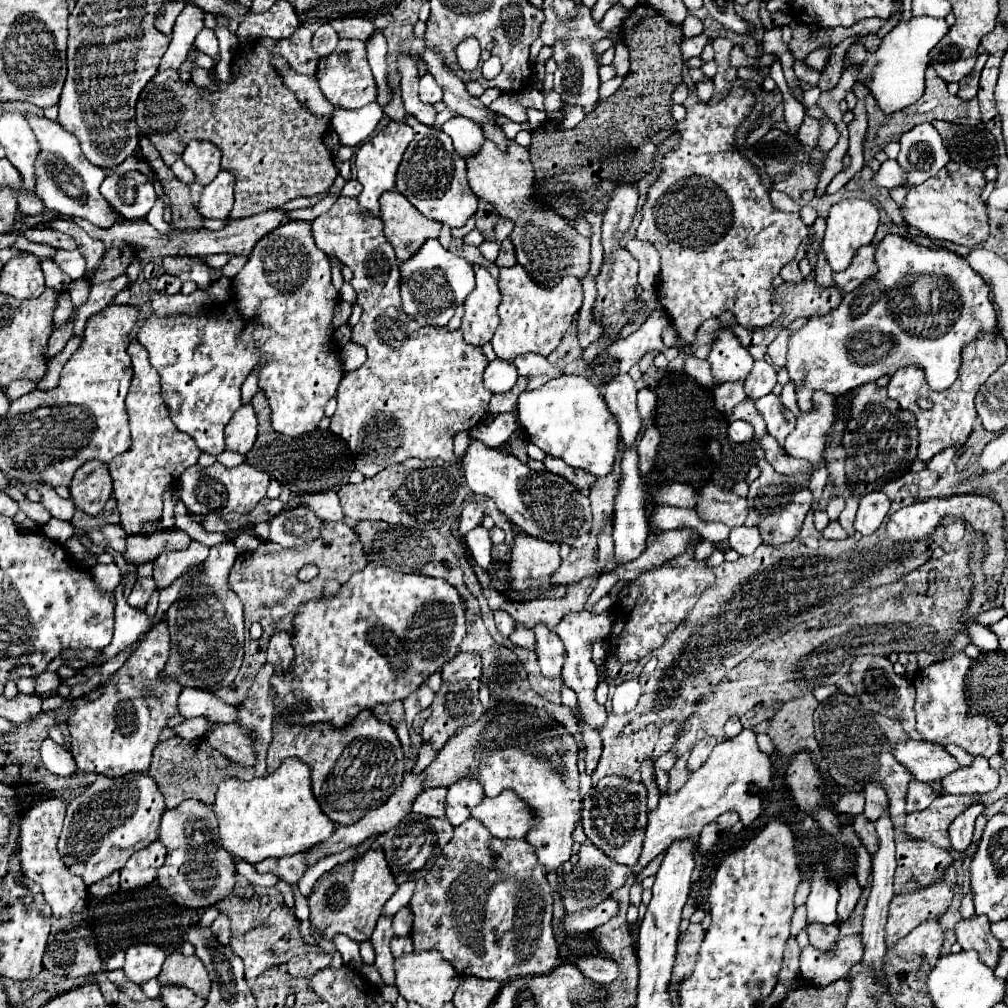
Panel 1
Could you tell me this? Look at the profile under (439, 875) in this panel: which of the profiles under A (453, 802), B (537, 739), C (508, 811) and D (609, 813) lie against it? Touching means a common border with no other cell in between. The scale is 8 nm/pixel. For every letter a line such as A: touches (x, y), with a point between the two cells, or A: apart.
A: touches (461, 823)
B: touches (535, 855)
C: touches (492, 833)
D: apart

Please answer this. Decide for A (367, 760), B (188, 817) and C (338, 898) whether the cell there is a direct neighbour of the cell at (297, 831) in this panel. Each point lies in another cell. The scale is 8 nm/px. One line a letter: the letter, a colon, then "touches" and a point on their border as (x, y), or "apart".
A: touches (311, 785)
B: touches (219, 836)
C: apart

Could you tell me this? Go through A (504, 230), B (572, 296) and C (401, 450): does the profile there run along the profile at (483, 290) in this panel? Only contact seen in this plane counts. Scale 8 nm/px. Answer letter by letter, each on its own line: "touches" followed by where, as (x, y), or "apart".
A: apart
B: touches (496, 309)
C: touches (466, 341)

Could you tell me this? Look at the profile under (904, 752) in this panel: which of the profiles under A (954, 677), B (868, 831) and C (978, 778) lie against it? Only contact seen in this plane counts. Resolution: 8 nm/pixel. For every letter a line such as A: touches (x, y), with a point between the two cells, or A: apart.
A: touches (933, 742)
B: apart
C: touches (949, 772)

